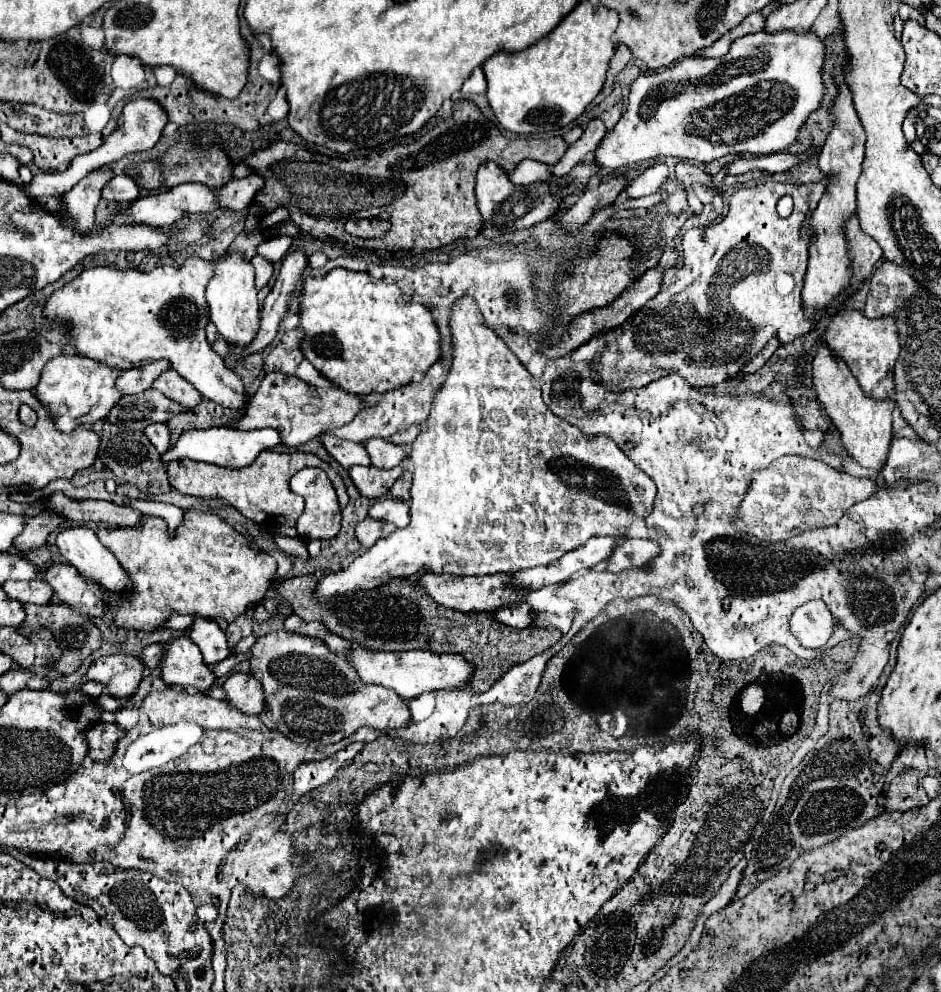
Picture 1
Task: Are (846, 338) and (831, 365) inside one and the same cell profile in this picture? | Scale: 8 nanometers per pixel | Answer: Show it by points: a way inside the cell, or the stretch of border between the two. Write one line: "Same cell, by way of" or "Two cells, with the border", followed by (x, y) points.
Two cells, with the border (822, 338), (838, 356), (841, 356), (841, 359), (845, 360), (845, 363), (848, 363), (851, 373), (853, 373), (863, 390)

